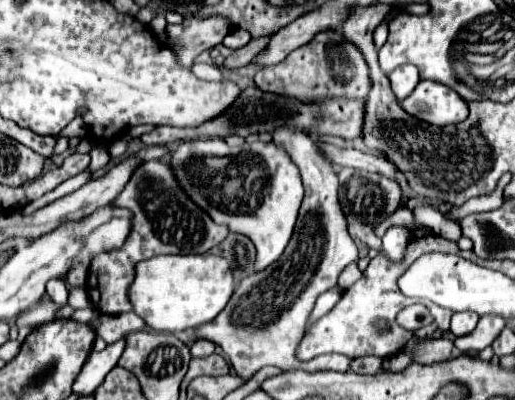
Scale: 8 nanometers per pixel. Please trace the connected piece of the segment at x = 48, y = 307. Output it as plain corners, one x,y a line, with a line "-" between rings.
42,300
34,308
18,316
18,326
40,326
44,322
50,322
56,316
56,312
58,312
58,306
52,300

